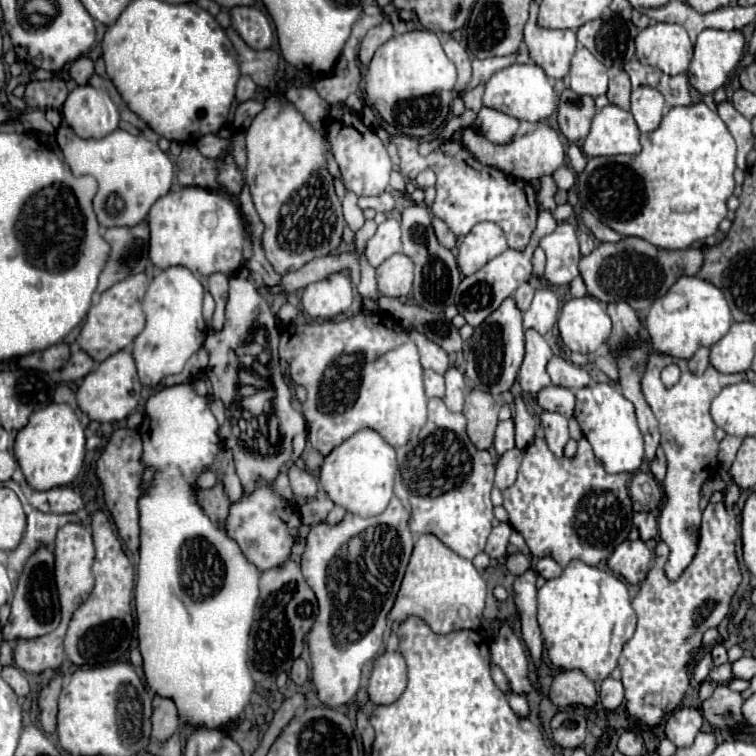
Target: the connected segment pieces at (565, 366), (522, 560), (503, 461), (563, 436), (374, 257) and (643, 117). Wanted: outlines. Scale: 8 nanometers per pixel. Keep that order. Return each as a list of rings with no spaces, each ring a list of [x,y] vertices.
[[[552,357],[552,361],[548,363],[548,373],[552,377],[552,383],[560,387],[568,387],[576,391],[590,385],[588,371],[584,367],[576,367],[568,363],[564,357]]]
[[[514,553],[514,555],[508,555],[506,567],[508,567],[510,573],[514,573],[514,575],[522,575],[524,571],[530,569],[530,561],[528,561],[528,557],[522,555],[522,553]]]
[[[518,447],[510,449],[508,453],[504,453],[504,457],[500,457],[498,465],[496,465],[496,479],[494,479],[494,487],[498,487],[500,491],[510,487],[516,481],[516,473],[518,467],[522,463],[522,451]]]
[[[542,411],[540,415],[540,423],[544,427],[546,433],[546,441],[548,447],[554,455],[562,457],[562,449],[568,443],[568,419],[560,413],[550,413],[550,411]]]
[[[386,219],[378,225],[376,235],[366,245],[366,257],[372,267],[384,263],[390,255],[400,251],[400,223],[396,219]]]
[[[652,87],[632,89],[632,115],[642,133],[658,129],[664,117],[664,95]]]

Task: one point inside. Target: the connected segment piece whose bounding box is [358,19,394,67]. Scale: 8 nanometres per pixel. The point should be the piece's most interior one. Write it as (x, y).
(381, 33)

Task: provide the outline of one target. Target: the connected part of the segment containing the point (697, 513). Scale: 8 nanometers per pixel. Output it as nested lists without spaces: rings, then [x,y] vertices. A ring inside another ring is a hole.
[[[652,353],[648,359],[648,369],[642,381],[642,391],[660,423],[660,433],[662,433],[660,445],[668,461],[668,471],[664,479],[666,503],[658,517],[658,529],[660,529],[660,539],[668,543],[670,547],[670,557],[664,569],[668,577],[672,579],[680,577],[680,573],[684,571],[684,565],[692,561],[692,553],[696,553],[698,537],[692,531],[700,529],[700,519],[702,519],[702,511],[698,505],[700,489],[704,481],[710,477],[710,473],[714,473],[714,467],[718,465],[718,459],[716,459],[718,441],[714,439],[716,425],[710,417],[710,403],[726,385],[740,383],[744,379],[746,379],[746,373],[724,375],[716,371],[714,367],[708,367],[702,375],[692,375],[684,359],[676,359],[664,353]],[[670,363],[676,363],[680,367],[682,377],[672,389],[666,389],[660,381],[660,371]]]

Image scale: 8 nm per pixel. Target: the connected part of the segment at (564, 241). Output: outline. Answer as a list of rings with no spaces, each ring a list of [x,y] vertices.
[[[568,221],[558,223],[556,229],[540,241],[540,247],[546,251],[546,281],[552,285],[568,285],[578,277],[578,235],[576,227]]]

